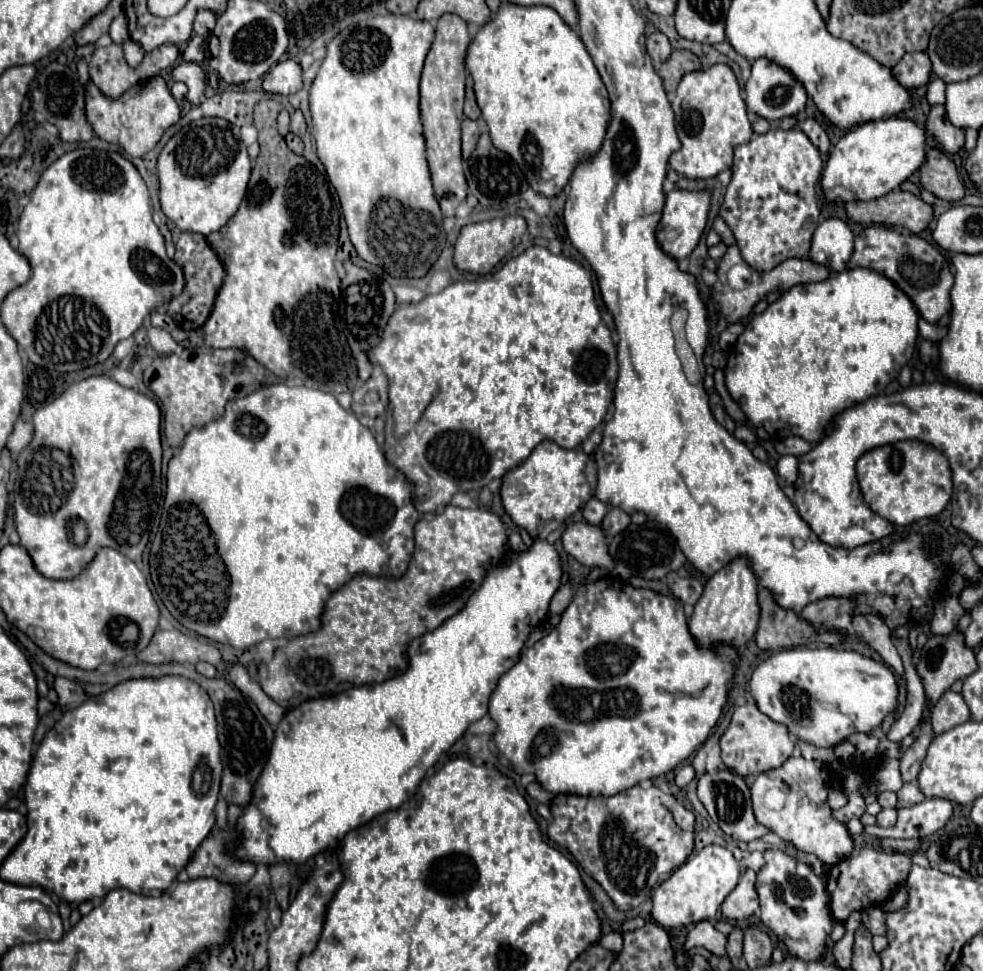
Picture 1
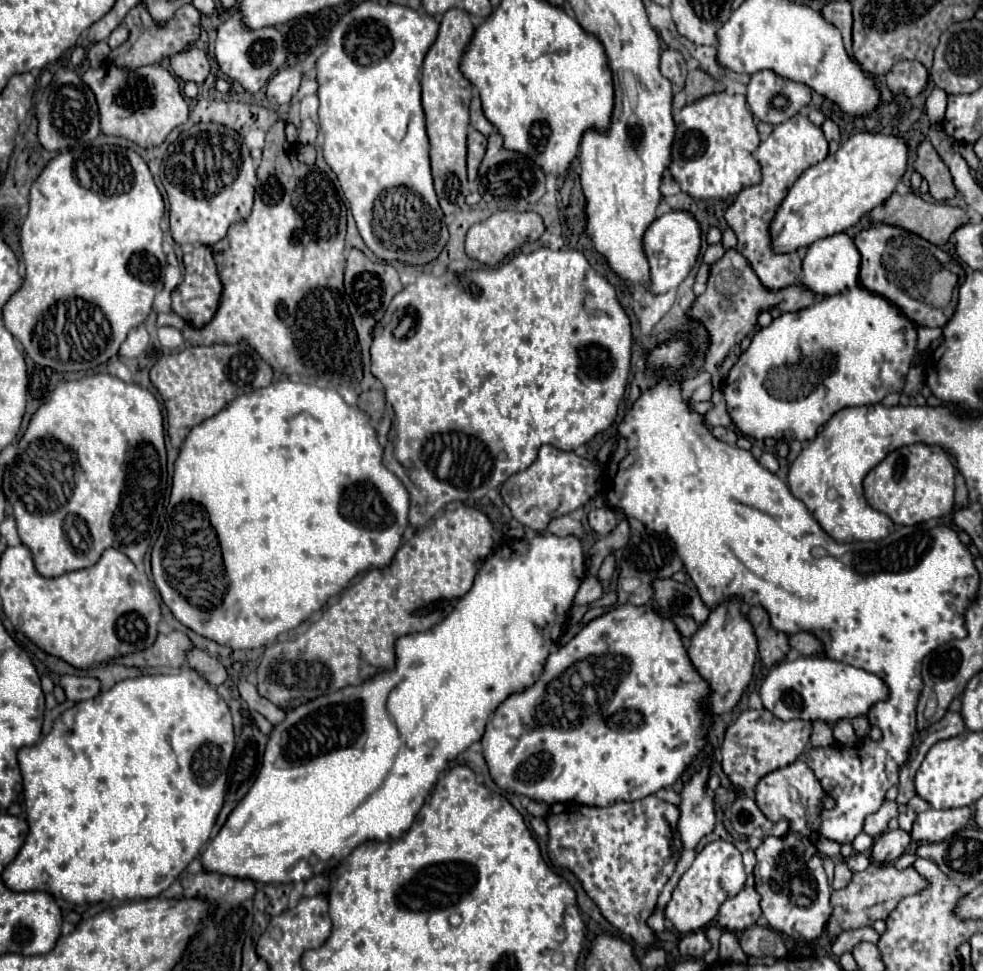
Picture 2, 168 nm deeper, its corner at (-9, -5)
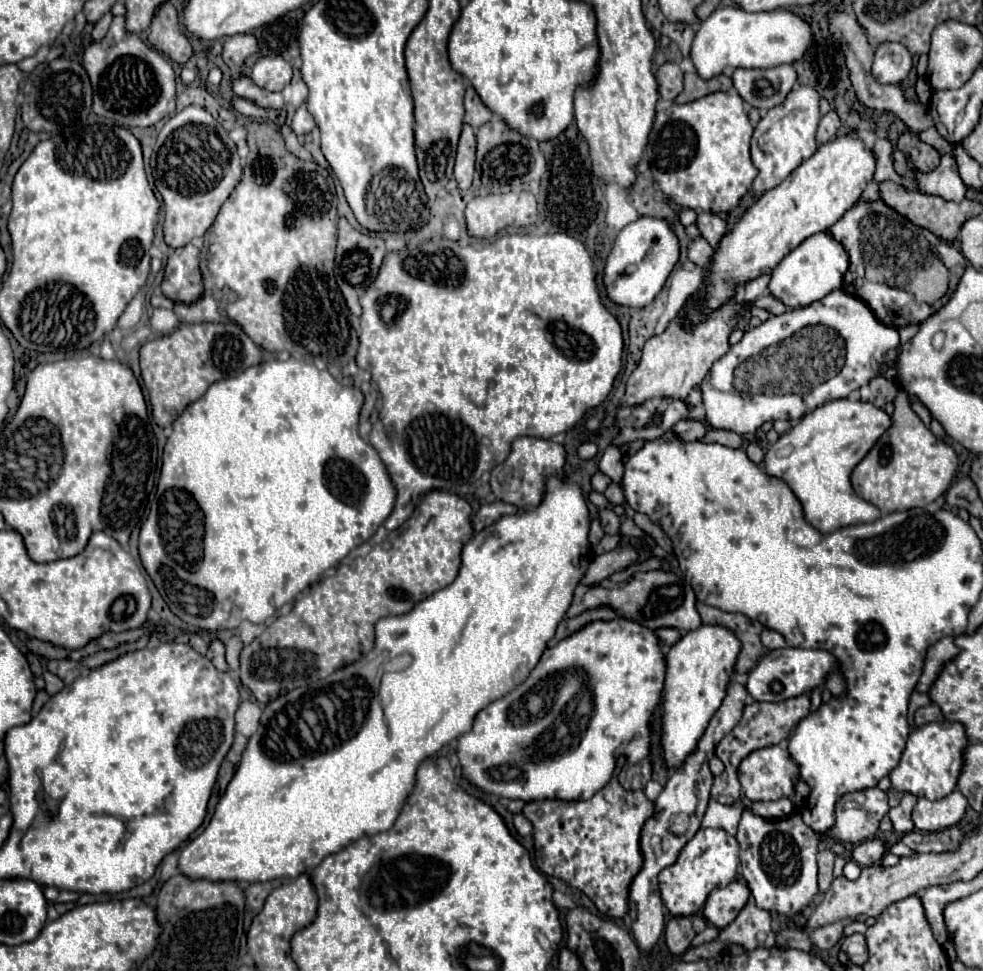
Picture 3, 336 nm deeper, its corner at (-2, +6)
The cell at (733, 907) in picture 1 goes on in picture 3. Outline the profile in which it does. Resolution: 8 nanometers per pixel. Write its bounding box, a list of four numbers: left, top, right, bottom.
[704,880,750,930]

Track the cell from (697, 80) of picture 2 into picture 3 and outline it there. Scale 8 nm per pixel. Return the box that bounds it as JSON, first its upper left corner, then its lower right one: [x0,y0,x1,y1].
[676,72,722,104]

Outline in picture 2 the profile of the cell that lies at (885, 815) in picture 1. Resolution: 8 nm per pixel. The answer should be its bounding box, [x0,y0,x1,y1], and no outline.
[871,828,909,865]

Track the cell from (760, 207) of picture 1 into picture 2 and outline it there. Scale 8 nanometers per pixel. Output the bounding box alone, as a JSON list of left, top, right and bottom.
[725,111,827,291]

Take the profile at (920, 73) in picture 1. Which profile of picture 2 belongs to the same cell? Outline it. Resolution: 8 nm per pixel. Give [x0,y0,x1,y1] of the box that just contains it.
[885,61,929,97]

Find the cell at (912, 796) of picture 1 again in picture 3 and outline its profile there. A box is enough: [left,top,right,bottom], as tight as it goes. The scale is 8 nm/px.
[888,792,918,834]

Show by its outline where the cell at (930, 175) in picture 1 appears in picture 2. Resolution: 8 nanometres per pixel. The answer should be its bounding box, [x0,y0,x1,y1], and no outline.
[915,139,957,199]

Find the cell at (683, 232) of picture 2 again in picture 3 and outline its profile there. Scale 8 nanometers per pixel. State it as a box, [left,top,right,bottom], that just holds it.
[604,216,680,308]

